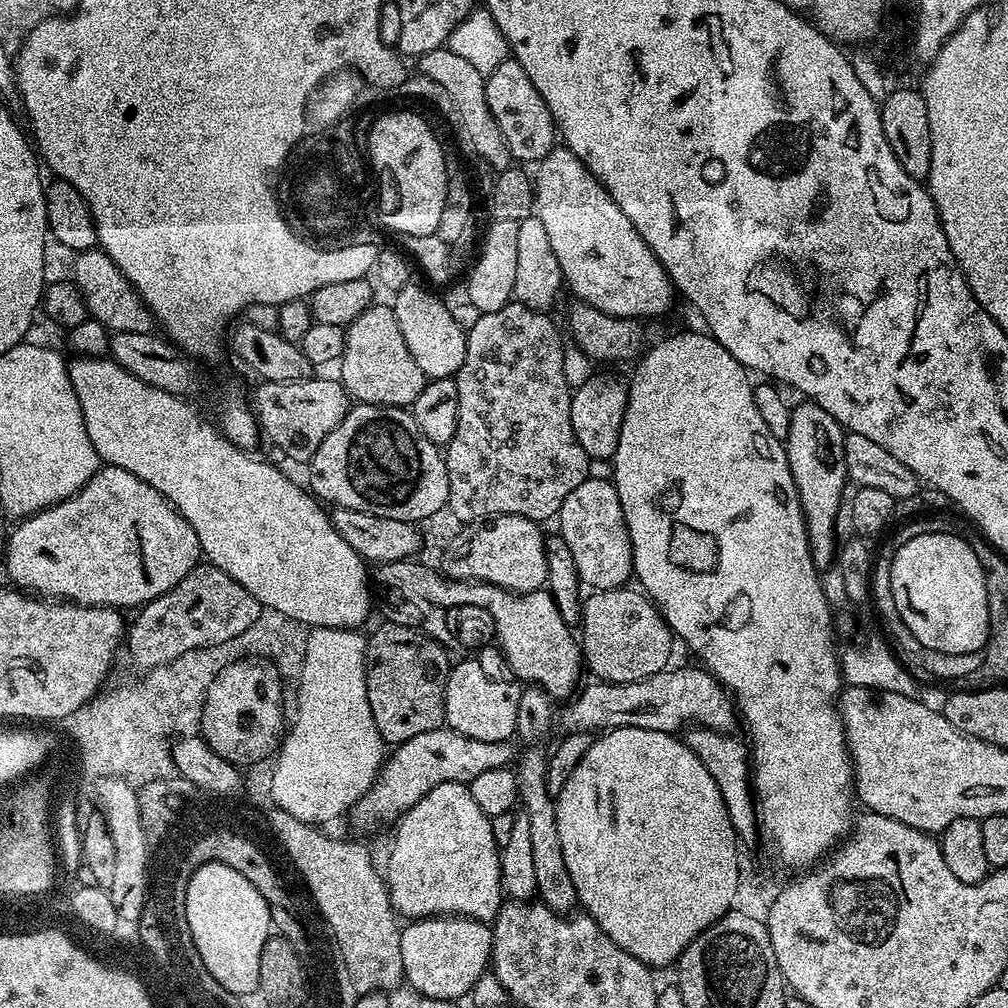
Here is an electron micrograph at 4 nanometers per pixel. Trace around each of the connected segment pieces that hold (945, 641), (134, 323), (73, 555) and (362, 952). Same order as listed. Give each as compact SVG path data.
M955 531L921 534L916 538L910 538L904 546L898 546L894 554L892 565L890 566L890 587L893 591L894 603L898 608L902 621L909 628L914 638L918 638L923 646L928 646L932 650L940 650L947 654L970 654L971 652L979 653L988 643L988 591L984 581L984 568L978 562L978 554L967 540L962 539Z
M94 247L79 253L75 260L76 265L73 266L71 275L76 287L80 289L91 319L106 326L109 333L146 334L153 331L152 311L144 305L136 288L120 273L118 266L114 266L114 262L105 252L101 252L99 247Z
M111 466L101 467L69 500L25 516L17 524L20 525L8 533L8 549L4 552L4 568L12 579L9 581L37 597L86 604L89 608L139 609L178 586L202 560L198 534L170 501L154 486L146 486L146 482L130 474L130 470Z
M270 810L266 817L275 825L276 833L291 852L293 859L308 876L313 892L321 899L321 907L332 921L340 948L344 951L348 970L358 988L365 992L391 993L405 983L400 945L401 925L388 898L385 877L376 869L372 856L364 844L352 840L335 840L320 832L319 827L298 822L284 812Z

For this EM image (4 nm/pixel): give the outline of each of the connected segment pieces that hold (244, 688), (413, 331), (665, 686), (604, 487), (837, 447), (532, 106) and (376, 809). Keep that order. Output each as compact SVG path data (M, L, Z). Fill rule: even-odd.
M249 658L239 660L226 666L214 678L214 682L206 690L206 698L202 706L200 732L204 741L222 758L237 766L249 766L264 757L264 752L276 744L276 732L280 732L280 704L286 695L286 688L280 678L280 671L271 660Z
M409 282L395 293L391 306L402 329L402 338L406 338L406 346L410 354L414 354L414 362L418 362L418 370L433 380L455 377L456 371L464 364L466 354L466 332L462 324L460 328L455 314L434 293L427 292L416 282Z
M672 666L650 678L625 684L592 682L589 688L581 687L565 703L569 704L565 706L561 716L559 713L558 724L568 732L593 734L613 728L641 728L676 734L689 726L712 728L716 732L725 734L731 733L735 724L737 727L738 713L728 689L719 684L709 674L707 668L695 667Z
M589 478L570 490L558 513L558 535L570 546L574 566L578 566L581 585L592 590L623 588L633 579L632 543L622 514L622 502L611 479Z
M804 400L792 408L790 430L784 441L787 460L791 473L794 474L795 486L799 492L800 504L803 506L804 520L807 522L808 544L811 556L819 571L833 565L838 555L836 540L836 519L840 516L840 503L845 503L844 484L849 483L844 457L845 429L841 428L826 410L816 403Z
M515 58L504 60L502 66L498 66L498 70L494 70L486 77L484 85L486 86L486 106L490 106L490 114L494 114L494 122L498 122L498 130L502 130L502 138L506 138L506 146L510 150L513 161L524 166L532 163L535 165L557 147L558 133L550 110L546 106L546 102L542 102L542 94L538 94L538 90L534 90L534 82L530 82L526 70L522 70L522 66Z
M447 726L435 728L426 734L418 734L395 745L387 753L376 781L372 783L368 793L350 809L352 824L356 828L376 828L379 824L388 823L391 825L399 821L400 817L410 811L426 794L430 794L434 786L466 786L485 770L509 767L514 760L512 746L507 740L478 742L478 738L466 738L466 734L458 734Z

